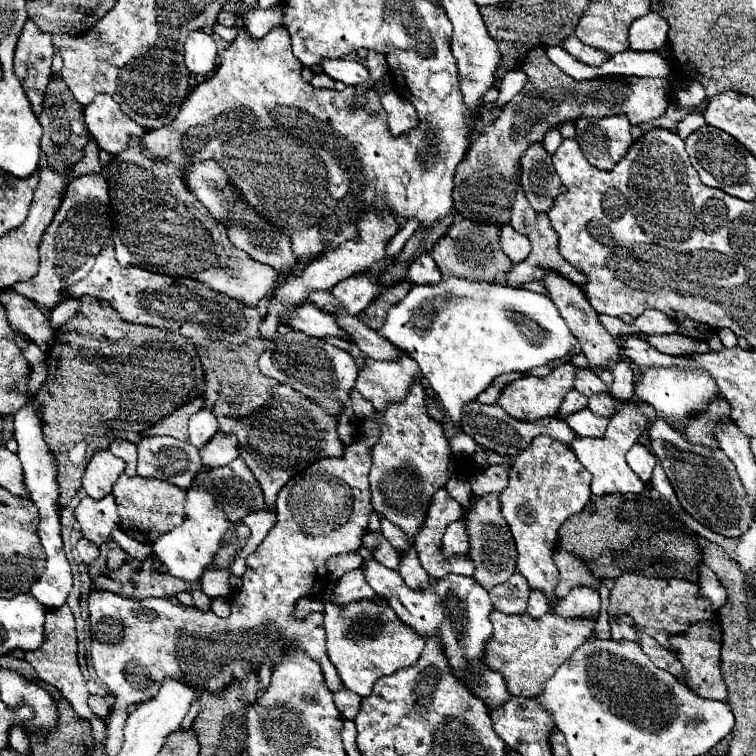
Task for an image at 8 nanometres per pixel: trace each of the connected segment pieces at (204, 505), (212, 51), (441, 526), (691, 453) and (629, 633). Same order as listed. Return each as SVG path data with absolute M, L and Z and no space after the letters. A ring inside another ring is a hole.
M195 479L185 493L185 521L183 521L183 525L161 535L153 543L153 553L167 567L169 575L179 577L187 583L197 583L201 579L203 571L213 563L213 557L217 555L217 551L223 543L223 537L231 529L231 525L233 523L217 507L215 499L207 493L207 487Z
M193 31L185 41L185 65L195 75L207 75L215 69L217 43L205 31Z
M439 489L435 495L433 495L433 501L429 503L427 507L427 515L425 515L425 523L423 527L419 529L419 533L415 535L415 551L417 551L417 557L423 565L423 569L431 575L431 577L445 577L449 573L457 573L457 575L473 575L473 561L468 555L456 555L453 559L445 559L441 555L441 541L443 539L443 533L445 533L445 527L457 519L463 517L463 507L451 497L447 495L445 489Z
M653 421L647 429L653 453L661 461L681 507L693 515L701 525L727 537L739 537L753 523L753 509L745 499L745 489L741 487L739 475L733 461L721 449L701 447L697 443L687 443L687 439L665 425L665 421Z
M627 615L613 619L613 639L629 639L629 641L637 641L637 643L639 643L637 633L635 633L635 623L629 621L629 619L631 619L631 617L627 617ZM615 631L619 631L623 637L615 635Z

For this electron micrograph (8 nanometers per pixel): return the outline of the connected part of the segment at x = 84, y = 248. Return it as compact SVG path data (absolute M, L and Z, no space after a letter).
M81 175L75 177L65 191L63 203L57 209L51 225L43 233L43 241L39 247L41 267L39 273L25 281L17 283L13 289L37 303L45 309L53 309L63 301L61 291L65 287L83 279L93 263L101 245L111 237L111 205L109 205L109 185L103 175Z

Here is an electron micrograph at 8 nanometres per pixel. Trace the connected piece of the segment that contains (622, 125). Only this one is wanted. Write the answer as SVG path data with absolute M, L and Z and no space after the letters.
M625 115L577 119L575 129L577 143L585 159L601 171L611 171L633 143L631 123L629 119L625 119Z

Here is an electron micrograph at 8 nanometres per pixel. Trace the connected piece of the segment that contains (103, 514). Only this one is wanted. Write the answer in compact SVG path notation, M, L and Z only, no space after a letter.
M107 495L99 501L91 497L83 497L75 507L75 519L81 525L81 533L85 539L95 545L105 543L111 537L111 531L119 527L119 511L113 495Z

